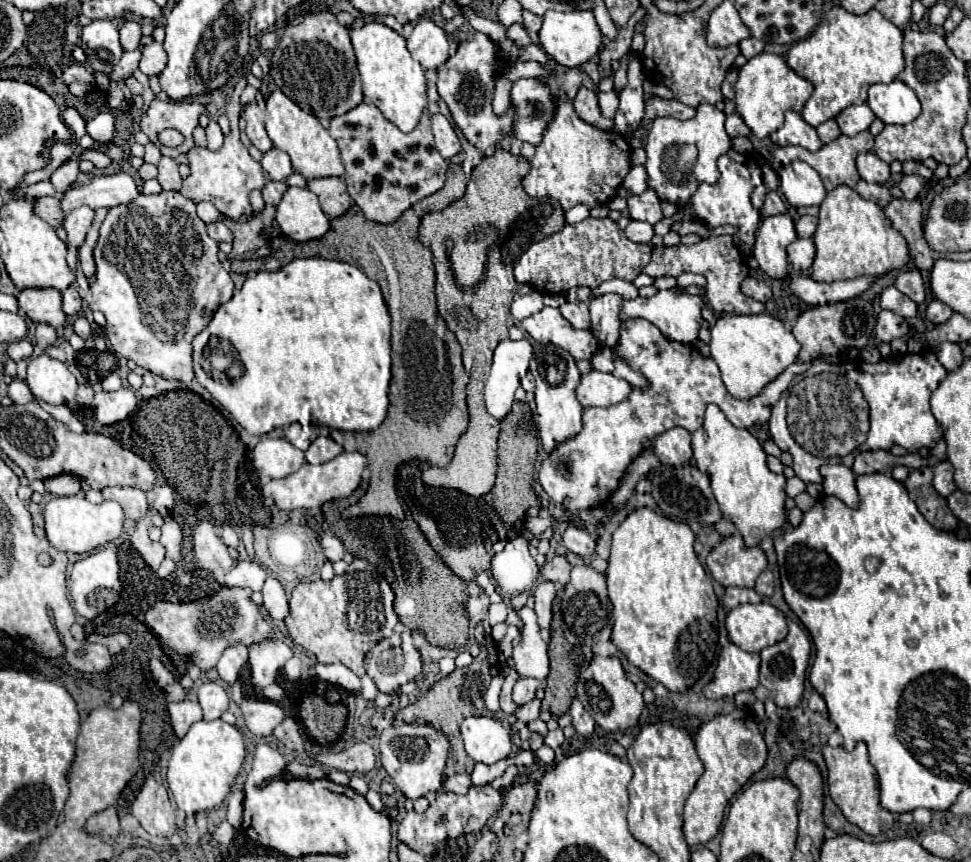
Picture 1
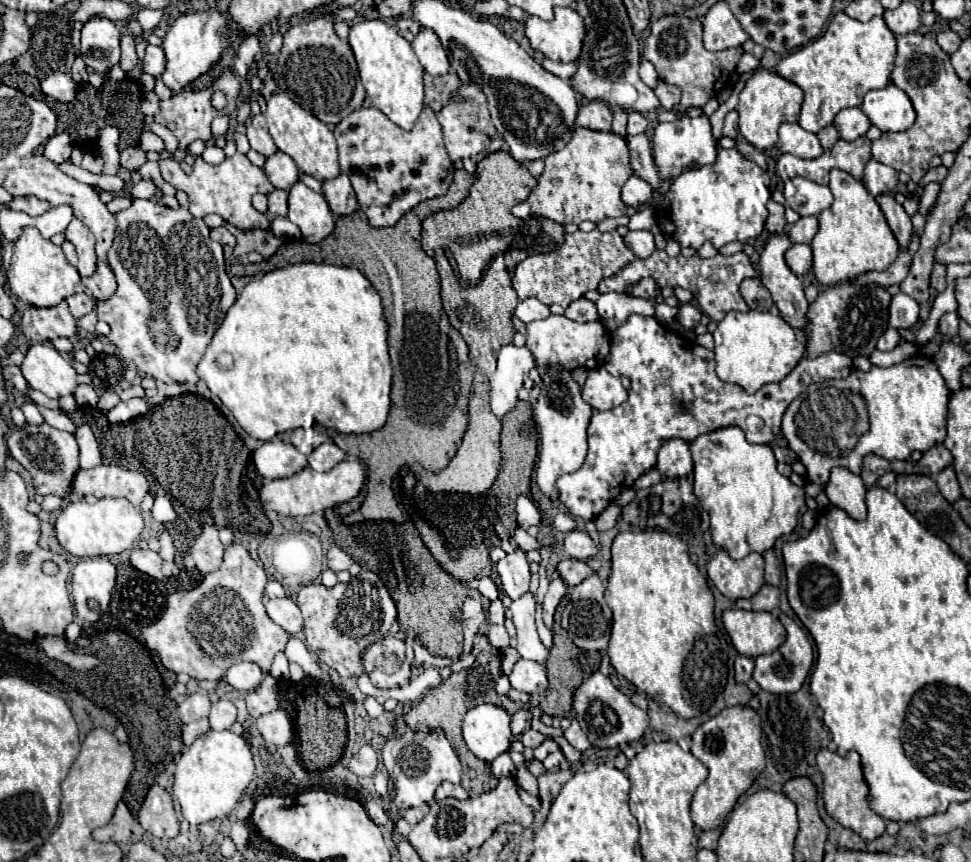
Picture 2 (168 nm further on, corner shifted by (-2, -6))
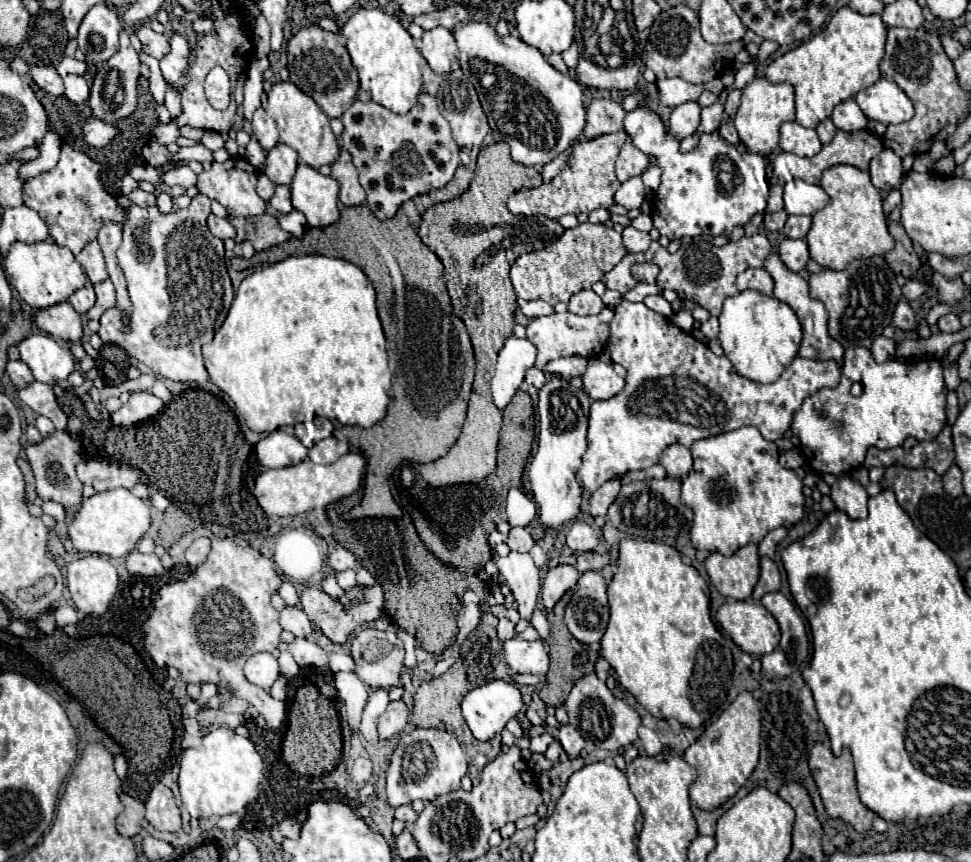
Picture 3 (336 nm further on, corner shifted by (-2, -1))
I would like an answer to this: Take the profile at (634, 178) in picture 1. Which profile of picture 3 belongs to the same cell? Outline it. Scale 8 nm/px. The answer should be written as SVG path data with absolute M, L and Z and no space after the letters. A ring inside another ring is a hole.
M639 176L623 182L621 188L615 192L615 202L629 208L629 210L639 208L643 204L643 200L645 200L645 186Z

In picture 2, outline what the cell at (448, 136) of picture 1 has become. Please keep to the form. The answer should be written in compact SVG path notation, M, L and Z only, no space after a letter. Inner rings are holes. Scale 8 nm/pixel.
M461 85L455 95L443 105L443 109L437 113L437 119L443 127L443 137L445 137L445 147L451 157L451 161L461 161L467 159L475 153L481 153L489 147L491 139L497 136L497 131L491 123L489 111L487 111L487 101L479 85Z

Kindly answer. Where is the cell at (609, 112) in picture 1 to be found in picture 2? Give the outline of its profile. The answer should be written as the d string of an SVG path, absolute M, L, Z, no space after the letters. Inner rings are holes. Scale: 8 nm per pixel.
M617 107L615 115L613 115L613 133L625 137L625 125L627 125L627 111Z

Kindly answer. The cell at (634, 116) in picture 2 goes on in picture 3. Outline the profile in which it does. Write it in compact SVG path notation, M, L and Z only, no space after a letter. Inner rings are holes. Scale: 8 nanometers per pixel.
M639 106L625 116L625 132L639 150L655 156L663 168L651 216L661 236L669 240L701 234L731 236L735 226L745 226L755 214L765 212L769 184L761 154L751 152L743 144L727 144L719 132L701 134L699 146L689 154L681 154L679 142L665 132L661 118L647 106Z

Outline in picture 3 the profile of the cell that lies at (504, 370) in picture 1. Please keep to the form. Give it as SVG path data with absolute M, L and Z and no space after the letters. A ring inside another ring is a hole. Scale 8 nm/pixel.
M507 338L501 352L499 360L495 364L495 374L491 378L491 388L493 388L493 402L499 410L503 410L519 386L523 384L525 370L535 364L535 346L529 340L521 338Z

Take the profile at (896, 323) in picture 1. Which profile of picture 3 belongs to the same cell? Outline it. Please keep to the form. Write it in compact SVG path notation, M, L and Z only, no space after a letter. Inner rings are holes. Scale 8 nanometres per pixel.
M879 336L879 338L875 338L875 342L871 346L871 354L877 362L885 362L885 360L895 356L895 348L897 348L897 344L891 338Z

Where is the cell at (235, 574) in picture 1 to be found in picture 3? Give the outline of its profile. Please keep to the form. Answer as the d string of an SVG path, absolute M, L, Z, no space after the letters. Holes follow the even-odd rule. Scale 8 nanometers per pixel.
M283 582L281 586L279 586L279 590L277 590L277 594L285 600L285 604L287 606L295 606L295 604L299 604L299 596L297 596L297 590L295 590L295 586L291 584L291 582Z

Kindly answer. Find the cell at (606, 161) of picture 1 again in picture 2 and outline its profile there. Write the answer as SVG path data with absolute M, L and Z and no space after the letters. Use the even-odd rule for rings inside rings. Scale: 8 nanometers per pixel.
M577 127L573 131L571 141L565 145L563 151L551 153L545 157L545 171L543 175L537 179L537 187L531 191L531 195L513 205L511 213L519 219L527 219L527 217L547 217L559 225L565 223L581 223L585 219L599 223L607 217L621 217L627 213L627 205L621 201L621 187L623 183L631 177L631 169L629 169L629 149L623 137L615 135L615 133L601 133L601 131L591 131L591 129L581 129Z

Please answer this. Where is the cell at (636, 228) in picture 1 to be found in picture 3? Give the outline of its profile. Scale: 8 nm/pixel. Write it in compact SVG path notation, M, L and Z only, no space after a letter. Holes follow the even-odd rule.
M627 226L623 230L623 244L627 252L647 252L651 244L651 236L649 232L641 232L641 230L635 230L633 226Z

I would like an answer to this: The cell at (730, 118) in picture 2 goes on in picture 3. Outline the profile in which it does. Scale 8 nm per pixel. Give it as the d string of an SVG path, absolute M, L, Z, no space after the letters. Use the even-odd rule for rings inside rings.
M741 90L729 92L727 102L725 102L725 116L727 116L727 120L733 120L735 118L737 108L739 108L739 98L741 98Z

